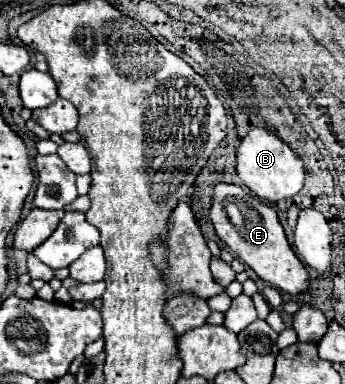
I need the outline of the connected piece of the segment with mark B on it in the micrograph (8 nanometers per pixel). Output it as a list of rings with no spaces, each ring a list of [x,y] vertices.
[[[252,129],[236,151],[236,173],[240,181],[258,195],[264,203],[278,203],[294,197],[304,185],[304,163],[294,155],[294,151],[266,129]]]

